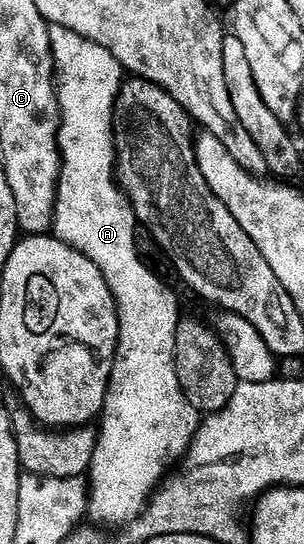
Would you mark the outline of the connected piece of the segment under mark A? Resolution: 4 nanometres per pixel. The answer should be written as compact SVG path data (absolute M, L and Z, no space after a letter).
M58 24L51 26L51 55L55 57L61 119L61 165L59 187L55 189L53 234L83 251L103 269L119 312L119 341L115 347L115 363L111 369L111 383L107 385L107 399L103 401L103 413L97 426L96 450L89 469L87 513L104 527L125 528L142 517L163 479L187 453L199 430L201 414L187 399L175 363L175 341L181 319L179 302L174 292L139 259L139 250L135 247L135 208L117 181L115 102L125 81L123 65L100 42Z

